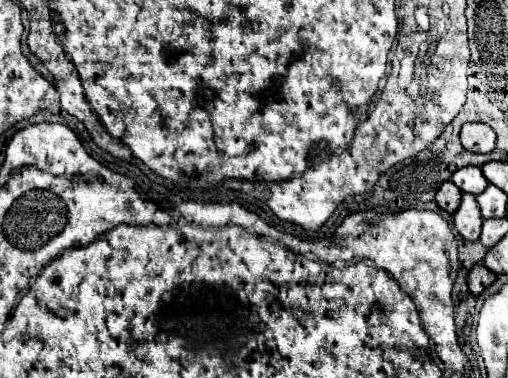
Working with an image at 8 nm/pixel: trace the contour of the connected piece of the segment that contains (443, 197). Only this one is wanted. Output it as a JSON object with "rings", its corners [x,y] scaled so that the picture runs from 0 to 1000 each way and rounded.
{"rings":[[[876,479],[856,516],[856,532],[860,532],[864,553],[872,553],[880,563],[896,563],[900,542],[907,537],[907,505],[888,479]]]}

